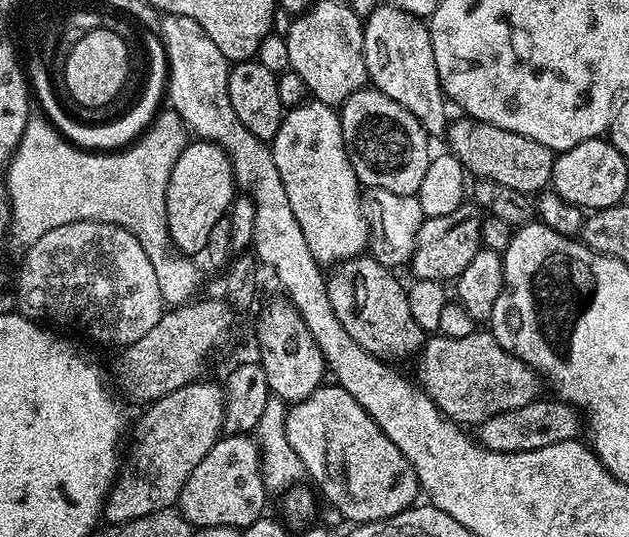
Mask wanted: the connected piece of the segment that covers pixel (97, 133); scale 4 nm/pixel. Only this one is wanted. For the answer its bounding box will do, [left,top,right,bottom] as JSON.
[25,32,168,152]

